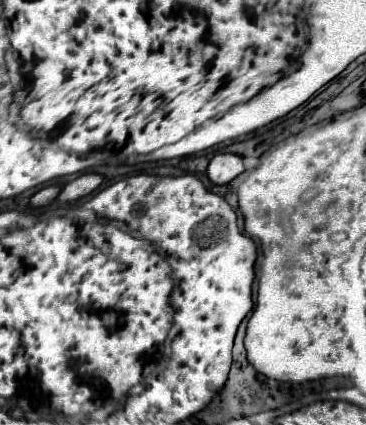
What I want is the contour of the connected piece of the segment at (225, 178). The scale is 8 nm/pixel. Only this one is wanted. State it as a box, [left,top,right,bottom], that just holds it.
[208,152,244,184]

